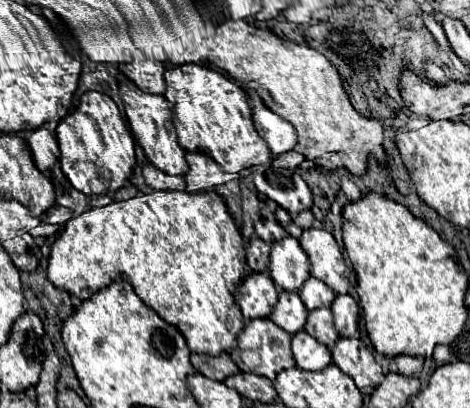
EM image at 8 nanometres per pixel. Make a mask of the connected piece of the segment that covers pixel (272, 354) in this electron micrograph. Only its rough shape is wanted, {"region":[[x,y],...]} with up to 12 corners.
{"region":[[270,319],[246,323],[230,357],[276,379],[296,367],[292,337]]}

